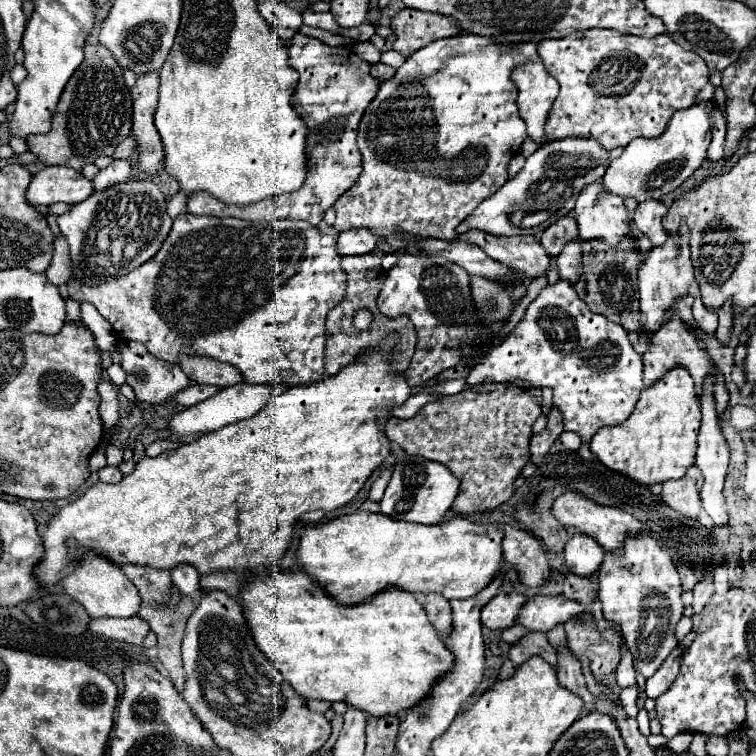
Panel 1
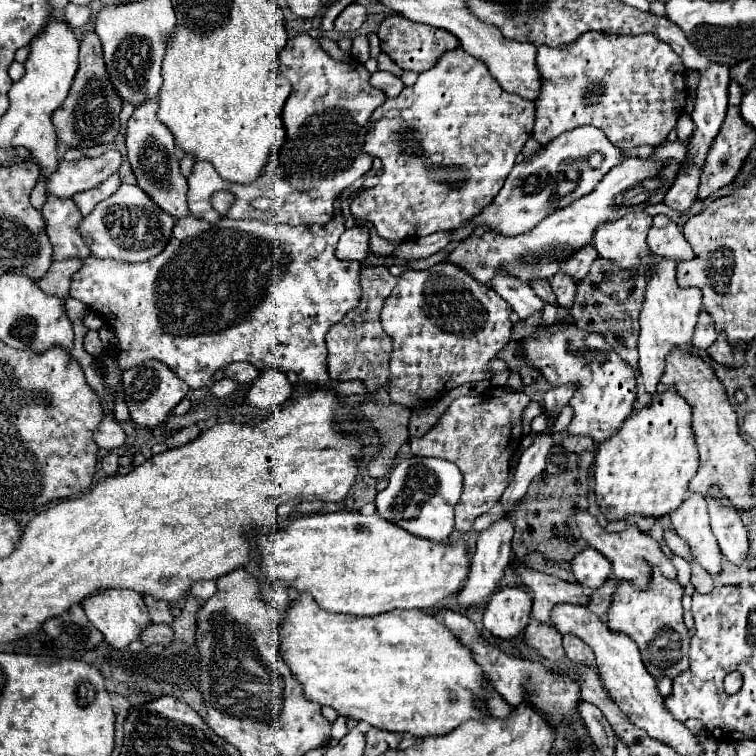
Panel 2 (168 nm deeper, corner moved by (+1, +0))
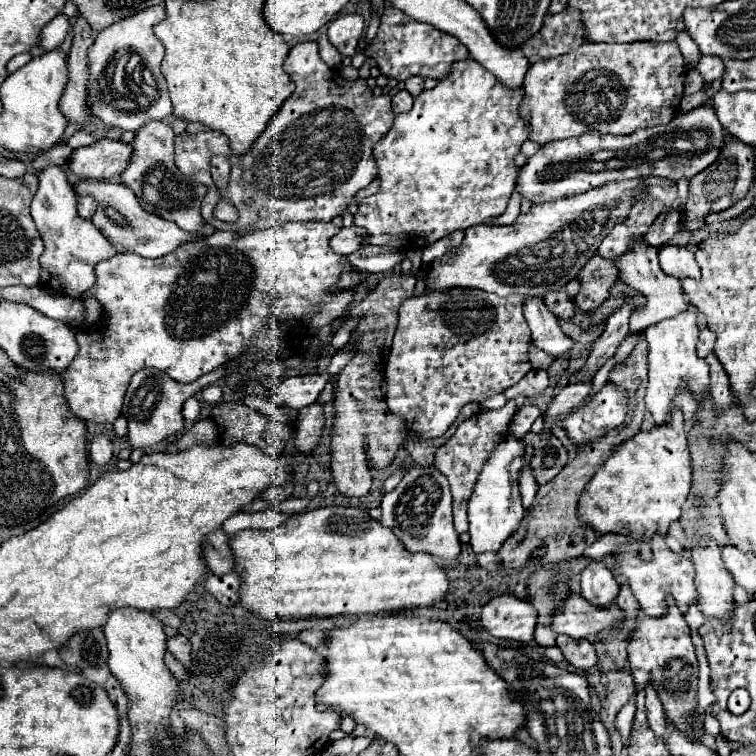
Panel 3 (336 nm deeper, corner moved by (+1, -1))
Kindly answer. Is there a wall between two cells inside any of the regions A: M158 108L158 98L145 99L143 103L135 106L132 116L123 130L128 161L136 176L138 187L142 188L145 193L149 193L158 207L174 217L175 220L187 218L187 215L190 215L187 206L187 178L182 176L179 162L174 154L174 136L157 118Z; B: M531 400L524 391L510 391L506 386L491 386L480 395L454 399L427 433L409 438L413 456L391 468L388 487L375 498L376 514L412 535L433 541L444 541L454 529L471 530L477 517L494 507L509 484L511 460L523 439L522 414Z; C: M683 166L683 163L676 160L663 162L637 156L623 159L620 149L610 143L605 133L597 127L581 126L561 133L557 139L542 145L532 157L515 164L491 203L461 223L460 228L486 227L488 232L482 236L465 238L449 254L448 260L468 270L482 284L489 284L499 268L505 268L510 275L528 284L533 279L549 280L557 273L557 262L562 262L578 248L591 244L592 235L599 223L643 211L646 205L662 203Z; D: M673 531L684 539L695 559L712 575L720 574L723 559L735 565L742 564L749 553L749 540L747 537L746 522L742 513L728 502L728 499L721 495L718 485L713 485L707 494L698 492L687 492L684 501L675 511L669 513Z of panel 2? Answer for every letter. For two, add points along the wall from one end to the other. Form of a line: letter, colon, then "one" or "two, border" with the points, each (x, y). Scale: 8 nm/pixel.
A: one
B: two, border (413, 456), (446, 458), (461, 473), (461, 494), (454, 506), (455, 528)
C: two, border (623, 159), (590, 192), (560, 209), (554, 210), (526, 232), (507, 236), (488, 231)
D: two, border (704, 495), (709, 526), (717, 542), (720, 554), (724, 558)

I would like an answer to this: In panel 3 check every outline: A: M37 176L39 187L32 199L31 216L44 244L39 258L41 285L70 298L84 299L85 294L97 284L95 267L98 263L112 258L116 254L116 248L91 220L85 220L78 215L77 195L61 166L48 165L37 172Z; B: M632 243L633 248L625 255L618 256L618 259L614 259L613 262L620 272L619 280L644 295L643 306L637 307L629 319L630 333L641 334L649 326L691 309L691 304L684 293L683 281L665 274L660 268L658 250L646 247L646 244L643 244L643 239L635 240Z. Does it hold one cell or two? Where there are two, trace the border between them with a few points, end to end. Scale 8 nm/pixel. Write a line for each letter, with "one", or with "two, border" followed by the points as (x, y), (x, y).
A: one
B: one

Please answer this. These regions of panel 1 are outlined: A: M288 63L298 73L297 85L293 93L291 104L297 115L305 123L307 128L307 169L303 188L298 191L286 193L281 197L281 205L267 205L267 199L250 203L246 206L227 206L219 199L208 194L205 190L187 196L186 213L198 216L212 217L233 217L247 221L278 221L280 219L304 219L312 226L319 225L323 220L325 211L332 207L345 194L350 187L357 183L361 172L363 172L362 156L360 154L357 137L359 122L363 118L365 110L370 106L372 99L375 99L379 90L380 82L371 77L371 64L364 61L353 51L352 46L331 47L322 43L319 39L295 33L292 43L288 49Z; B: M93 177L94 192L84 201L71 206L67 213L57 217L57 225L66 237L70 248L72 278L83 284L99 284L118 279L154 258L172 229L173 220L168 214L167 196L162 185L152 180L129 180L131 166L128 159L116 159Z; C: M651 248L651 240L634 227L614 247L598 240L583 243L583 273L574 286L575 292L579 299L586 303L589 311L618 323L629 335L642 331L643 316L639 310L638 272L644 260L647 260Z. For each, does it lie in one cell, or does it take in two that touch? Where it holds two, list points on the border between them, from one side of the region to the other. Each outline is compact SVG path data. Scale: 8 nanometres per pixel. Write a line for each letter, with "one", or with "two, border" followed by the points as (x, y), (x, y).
A: one
B: two, border (128, 180), (113, 184), (102, 190), (94, 191)
C: one

